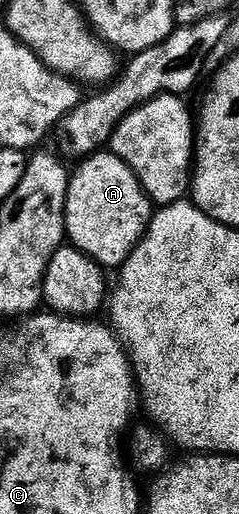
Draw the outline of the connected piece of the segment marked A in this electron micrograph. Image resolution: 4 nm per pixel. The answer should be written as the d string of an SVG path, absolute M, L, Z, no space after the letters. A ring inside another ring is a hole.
M97 152L81 162L84 163L74 170L68 184L64 209L67 241L95 262L123 264L148 232L154 213L153 203L140 186L134 171L118 155Z

